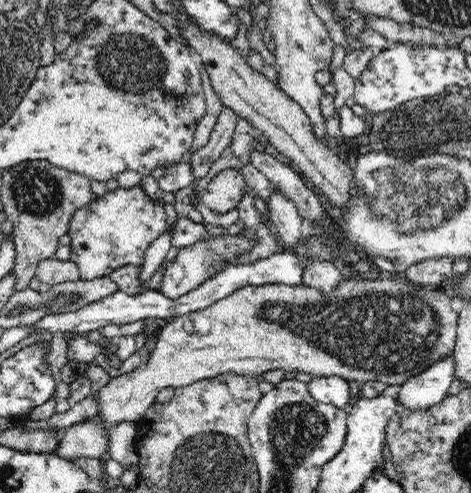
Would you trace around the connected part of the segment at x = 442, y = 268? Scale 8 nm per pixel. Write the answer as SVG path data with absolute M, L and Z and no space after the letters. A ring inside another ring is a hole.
M439 258L427 260L411 265L406 271L405 276L410 283L425 288L440 288L446 281L453 276L451 258Z

